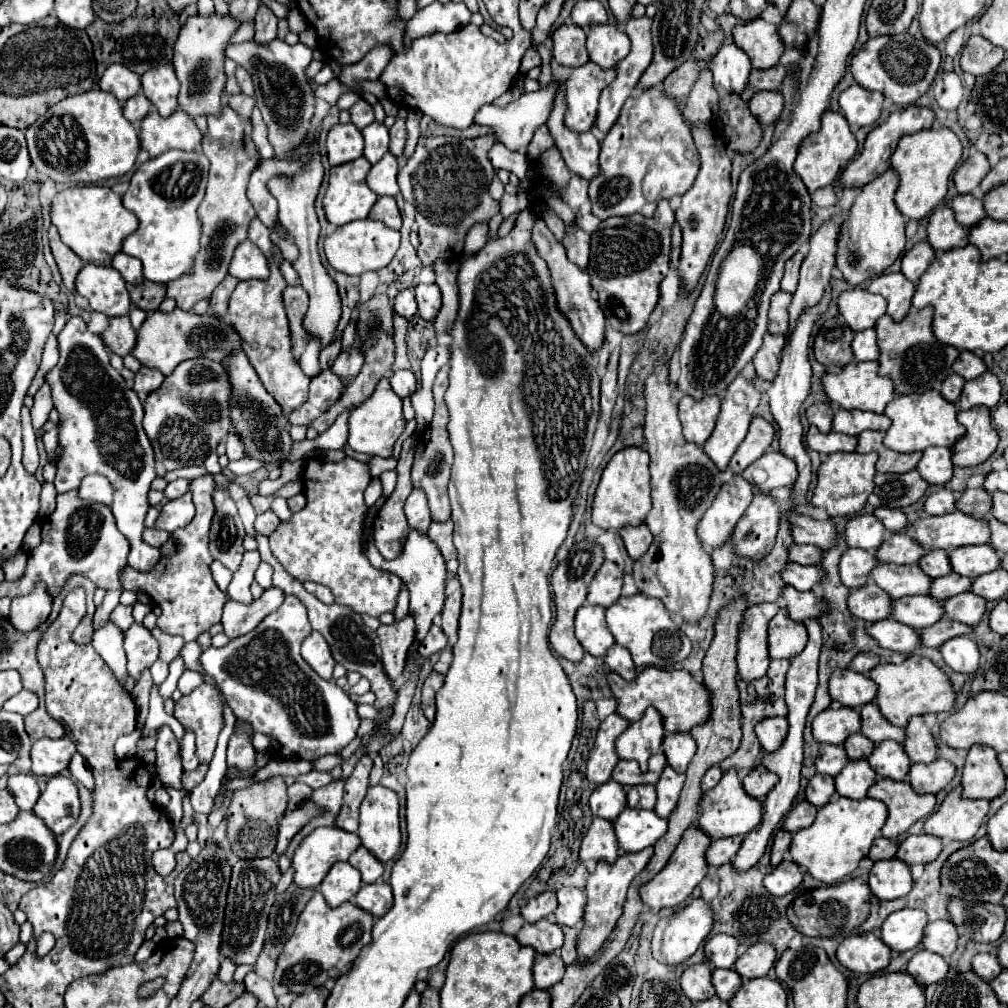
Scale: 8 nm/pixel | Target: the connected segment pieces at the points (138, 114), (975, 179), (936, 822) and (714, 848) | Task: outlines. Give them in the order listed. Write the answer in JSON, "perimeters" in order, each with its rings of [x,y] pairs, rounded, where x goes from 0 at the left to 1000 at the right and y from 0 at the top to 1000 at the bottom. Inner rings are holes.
{"perimeters":[[[[138,91],[134,97],[128,97],[122,105],[122,113],[132,123],[138,123],[148,113],[148,109],[150,109],[150,101],[146,99],[146,95],[142,91]]],[[[967,151],[965,155],[961,155],[957,161],[953,161],[945,173],[945,181],[951,192],[959,192],[965,190],[971,181],[977,177],[979,169],[981,169],[981,161],[977,157],[977,153]]],[[[951,780],[945,782],[936,798],[918,813],[918,825],[938,825],[928,827],[932,831],[961,835],[971,823],[975,812],[981,806],[981,794],[955,794]]],[[[715,831],[715,833],[705,833],[701,845],[699,845],[699,853],[703,859],[715,859],[719,855],[723,855],[731,843],[735,839],[735,831]]]]}

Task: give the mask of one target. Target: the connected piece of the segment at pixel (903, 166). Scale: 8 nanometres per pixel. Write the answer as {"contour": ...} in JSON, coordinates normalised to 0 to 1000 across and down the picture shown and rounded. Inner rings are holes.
{"contour":[[[938,125],[918,127],[892,139],[892,145],[884,155],[884,167],[888,167],[894,175],[894,183],[888,190],[888,202],[896,214],[904,218],[914,218],[934,202],[939,192],[941,175],[953,159],[953,149],[955,145],[951,137]]]}

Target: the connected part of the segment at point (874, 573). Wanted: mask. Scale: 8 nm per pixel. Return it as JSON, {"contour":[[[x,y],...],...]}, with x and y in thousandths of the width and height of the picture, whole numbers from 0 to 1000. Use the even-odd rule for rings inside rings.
{"contour":[[[910,560],[904,562],[868,562],[862,569],[862,575],[878,585],[884,593],[920,589],[920,581],[924,573],[912,565]]]}

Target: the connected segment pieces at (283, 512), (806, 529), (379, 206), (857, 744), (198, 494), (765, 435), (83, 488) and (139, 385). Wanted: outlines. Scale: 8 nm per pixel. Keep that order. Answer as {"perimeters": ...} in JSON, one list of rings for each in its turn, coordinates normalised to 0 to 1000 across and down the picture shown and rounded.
{"perimeters":[[[[280,493],[272,494],[268,505],[273,508],[279,517],[287,516],[291,510],[285,501],[285,496]]],[[[789,506],[777,510],[785,524],[785,534],[791,540],[809,540],[813,544],[824,544],[830,532],[830,524],[824,516],[807,516],[805,512]]],[[[384,194],[382,196],[376,196],[372,200],[372,204],[368,206],[366,216],[378,218],[380,222],[384,222],[390,228],[396,228],[398,226],[398,214],[396,214],[396,206],[392,202],[392,196],[384,196]]],[[[846,728],[838,734],[836,742],[842,750],[842,754],[854,754],[854,752],[860,752],[866,744],[866,736],[862,732],[856,732],[856,728]]],[[[199,472],[189,478],[189,488],[191,488],[191,498],[193,498],[193,514],[189,516],[188,522],[178,524],[172,528],[172,534],[176,536],[178,546],[170,554],[160,554],[160,558],[154,562],[154,565],[146,569],[138,569],[136,565],[122,565],[122,583],[124,585],[140,585],[144,587],[158,603],[160,611],[156,613],[156,621],[172,631],[182,631],[186,637],[195,635],[197,629],[205,627],[211,619],[219,617],[219,605],[221,599],[225,597],[225,589],[219,587],[209,571],[207,560],[211,558],[207,546],[205,546],[205,532],[207,532],[207,522],[211,514],[211,498],[209,498],[209,488],[211,488],[211,472]]],[[[749,413],[743,421],[743,429],[741,429],[739,437],[727,450],[723,464],[729,470],[735,470],[743,460],[747,460],[751,454],[755,454],[755,450],[763,444],[767,435],[769,435],[767,423],[761,417],[757,417],[755,413]]],[[[92,470],[92,472],[82,474],[76,488],[78,488],[80,496],[98,498],[98,500],[104,500],[104,502],[110,500],[110,480],[100,470]]],[[[140,365],[136,371],[134,371],[134,383],[132,383],[132,387],[134,389],[152,389],[152,387],[156,387],[158,383],[160,383],[160,379],[162,379],[162,375],[164,373],[160,373],[156,367],[148,367],[148,365]]]]}

